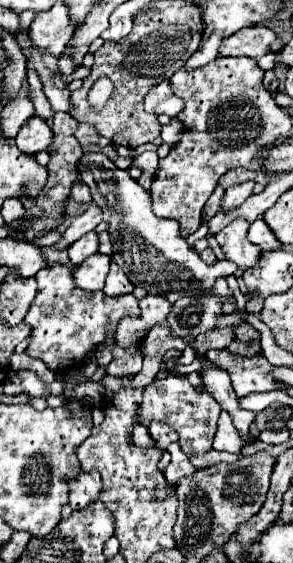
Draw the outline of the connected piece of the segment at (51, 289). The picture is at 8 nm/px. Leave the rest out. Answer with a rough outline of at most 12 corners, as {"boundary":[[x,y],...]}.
{"boundary":[[42,269],[26,353],[54,373],[84,365],[140,317],[133,294],[76,287]]}

